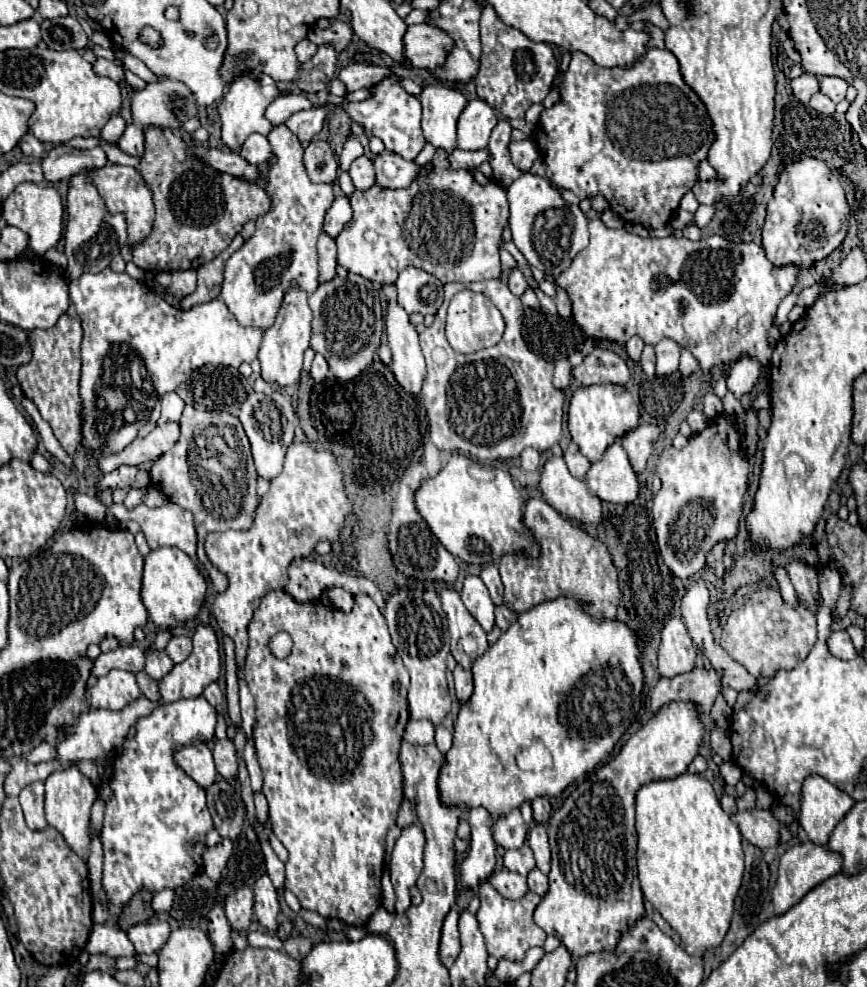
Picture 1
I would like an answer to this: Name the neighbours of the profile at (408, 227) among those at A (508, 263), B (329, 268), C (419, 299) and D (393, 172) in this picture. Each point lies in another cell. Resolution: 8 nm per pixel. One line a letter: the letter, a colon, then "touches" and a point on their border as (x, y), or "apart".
A: touches (500, 262)
B: touches (336, 252)
C: touches (419, 268)
D: touches (406, 186)

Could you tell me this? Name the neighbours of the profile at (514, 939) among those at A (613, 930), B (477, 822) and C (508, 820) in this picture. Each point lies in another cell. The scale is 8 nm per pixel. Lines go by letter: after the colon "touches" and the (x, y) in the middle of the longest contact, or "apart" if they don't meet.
A: touches (535, 921)
B: touches (480, 882)
C: apart

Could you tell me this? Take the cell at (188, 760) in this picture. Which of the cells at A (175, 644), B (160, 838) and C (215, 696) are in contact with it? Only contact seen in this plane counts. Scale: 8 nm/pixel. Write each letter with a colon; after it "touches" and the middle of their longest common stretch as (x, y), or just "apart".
A: apart
B: touches (181, 768)
C: apart

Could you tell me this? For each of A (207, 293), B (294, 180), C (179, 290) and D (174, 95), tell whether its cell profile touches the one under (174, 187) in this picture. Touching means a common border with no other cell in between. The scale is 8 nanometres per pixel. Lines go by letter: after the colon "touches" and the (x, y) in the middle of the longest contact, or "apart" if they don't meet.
A: touches (219, 253)
B: touches (267, 196)
C: touches (183, 269)
D: touches (158, 126)

